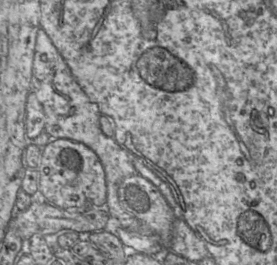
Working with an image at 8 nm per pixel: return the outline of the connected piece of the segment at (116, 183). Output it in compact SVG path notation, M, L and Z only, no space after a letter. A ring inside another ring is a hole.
M42 28L38 31L36 38L33 60L32 91L34 91L37 99L43 106L46 120L45 130L43 130L43 132L41 132L36 138L29 140L29 142L43 148L52 139L71 139L73 141L81 142L92 149L99 157L105 171L107 182L107 209L111 216L112 225L112 218L118 218L120 215L120 204L117 204L117 201L120 201L119 187L125 178L137 173L133 165L133 155L125 150L114 138L107 137L102 132L99 123L101 113L99 112L97 105L92 102L80 86L70 67Z

